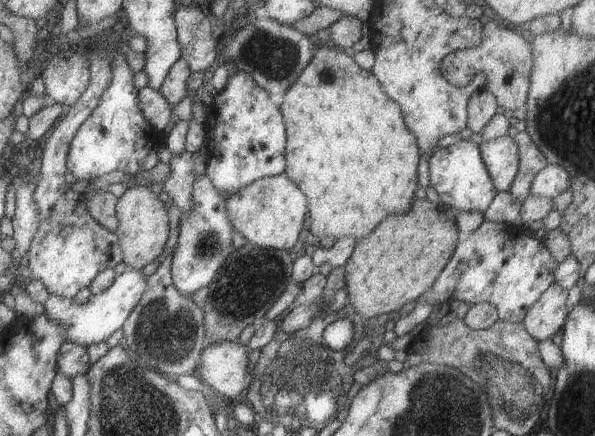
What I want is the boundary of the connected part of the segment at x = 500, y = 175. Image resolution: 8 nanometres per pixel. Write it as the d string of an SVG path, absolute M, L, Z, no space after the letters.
M510 136L483 141L479 151L496 191L508 191L519 170L519 149Z

